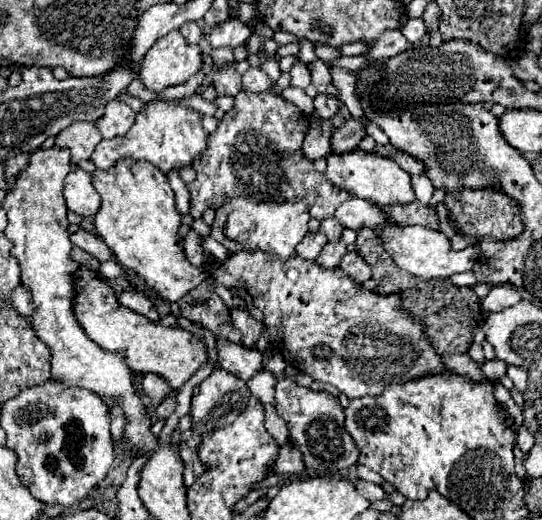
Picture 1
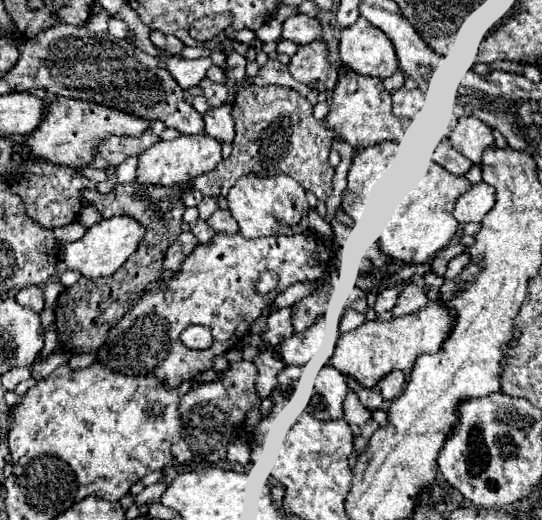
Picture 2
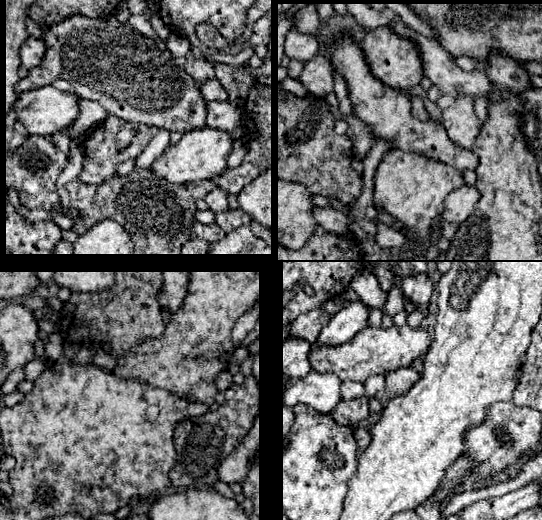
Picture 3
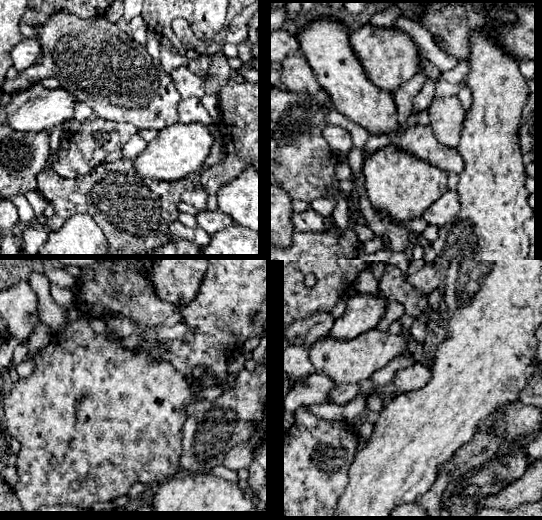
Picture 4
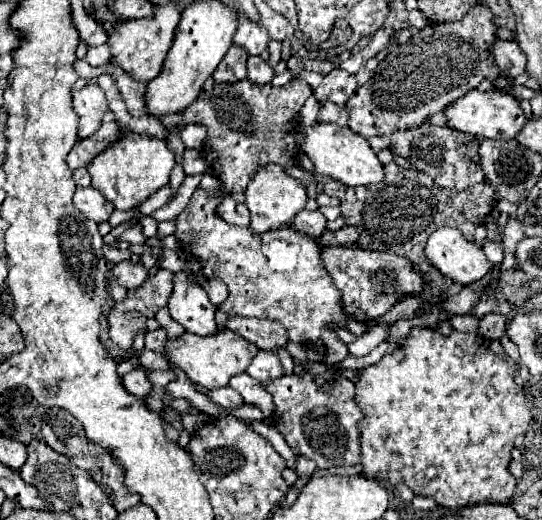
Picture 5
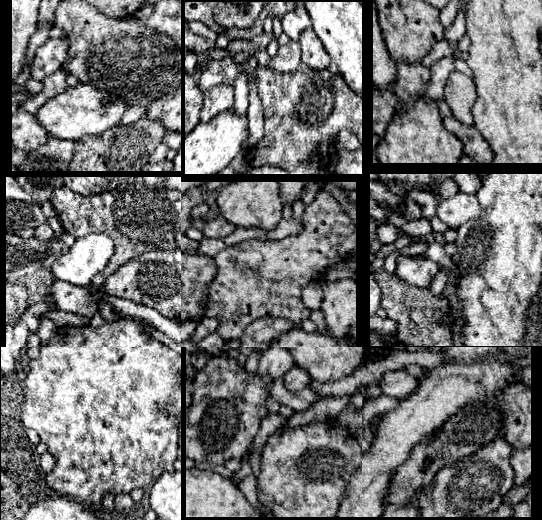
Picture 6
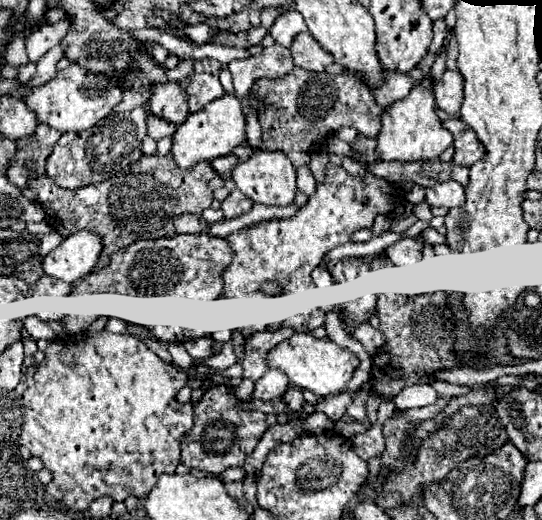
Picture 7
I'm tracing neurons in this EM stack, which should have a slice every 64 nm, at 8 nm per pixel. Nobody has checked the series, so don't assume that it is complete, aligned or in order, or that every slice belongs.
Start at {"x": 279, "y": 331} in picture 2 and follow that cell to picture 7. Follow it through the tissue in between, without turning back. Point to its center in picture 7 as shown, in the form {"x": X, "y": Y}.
{"x": 274, "y": 384}

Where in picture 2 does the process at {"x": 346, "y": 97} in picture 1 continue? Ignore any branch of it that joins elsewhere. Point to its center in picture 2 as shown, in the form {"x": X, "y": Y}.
{"x": 189, "y": 73}

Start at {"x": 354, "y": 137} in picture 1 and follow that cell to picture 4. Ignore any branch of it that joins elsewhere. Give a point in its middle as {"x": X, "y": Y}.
{"x": 93, "y": 59}

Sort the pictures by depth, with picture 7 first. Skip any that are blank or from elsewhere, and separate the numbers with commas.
7, 6, 5, 4, 3, 2, 1

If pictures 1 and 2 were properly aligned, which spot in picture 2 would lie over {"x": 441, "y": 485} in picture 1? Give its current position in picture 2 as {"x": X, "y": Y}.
{"x": 87, "y": 487}

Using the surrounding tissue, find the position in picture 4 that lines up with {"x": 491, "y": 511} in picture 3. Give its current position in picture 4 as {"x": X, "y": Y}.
{"x": 494, "y": 502}

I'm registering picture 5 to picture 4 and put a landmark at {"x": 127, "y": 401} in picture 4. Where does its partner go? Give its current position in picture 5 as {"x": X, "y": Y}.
{"x": 411, "y": 405}

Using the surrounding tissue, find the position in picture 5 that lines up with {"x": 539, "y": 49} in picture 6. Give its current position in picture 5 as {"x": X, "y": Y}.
{"x": 9, "y": 57}

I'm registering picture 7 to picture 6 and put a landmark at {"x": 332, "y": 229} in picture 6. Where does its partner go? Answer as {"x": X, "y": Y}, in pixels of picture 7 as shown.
{"x": 341, "y": 208}

